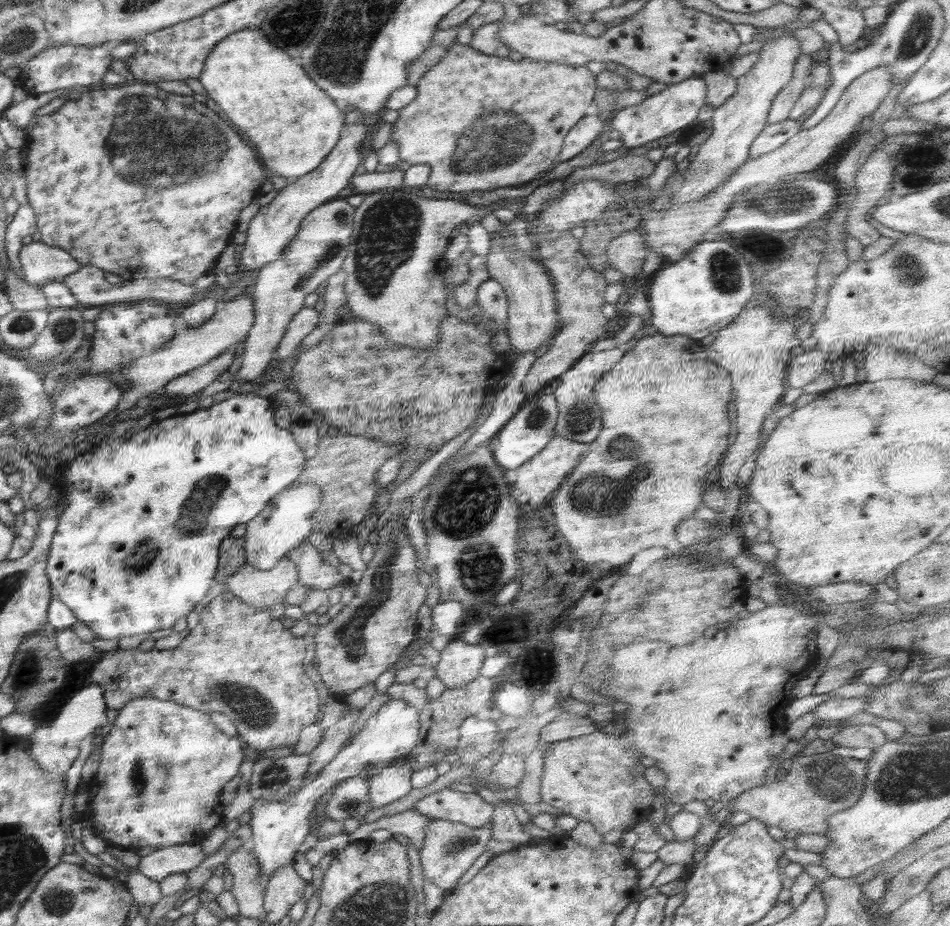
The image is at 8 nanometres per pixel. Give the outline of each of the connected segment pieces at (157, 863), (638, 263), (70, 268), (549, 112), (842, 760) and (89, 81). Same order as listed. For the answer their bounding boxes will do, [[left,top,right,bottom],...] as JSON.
[[137,842,206,881],[606,228,648,281],[18,241,83,285],[390,41,596,193],[730,751,867,835],[18,43,114,97]]

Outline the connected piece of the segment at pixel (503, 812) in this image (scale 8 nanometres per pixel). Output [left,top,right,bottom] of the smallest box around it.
[488,800,528,845]

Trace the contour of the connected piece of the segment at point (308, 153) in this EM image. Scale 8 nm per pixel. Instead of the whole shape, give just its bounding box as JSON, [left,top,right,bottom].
[197,27,344,180]

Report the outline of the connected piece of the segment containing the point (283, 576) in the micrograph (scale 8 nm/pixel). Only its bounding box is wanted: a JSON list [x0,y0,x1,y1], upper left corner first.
[225,557,299,609]

